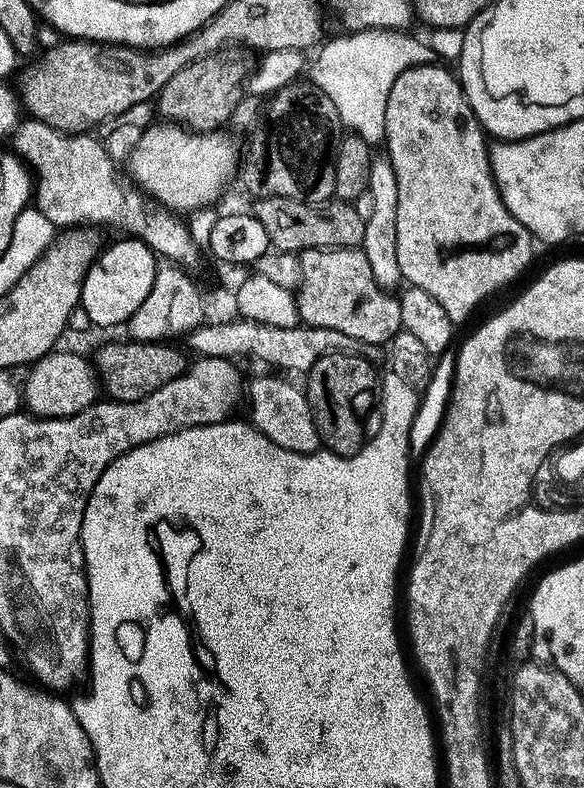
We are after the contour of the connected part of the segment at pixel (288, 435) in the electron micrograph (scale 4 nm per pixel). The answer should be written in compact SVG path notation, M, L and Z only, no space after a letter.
M260 378L250 386L250 410L253 427L288 453L312 456L321 451L323 437L318 434L311 399L305 391L303 394L300 389L280 378Z

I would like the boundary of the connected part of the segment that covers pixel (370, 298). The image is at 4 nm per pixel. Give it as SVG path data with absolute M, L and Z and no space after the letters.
M355 248L299 253L300 286L295 293L300 319L309 328L341 331L364 344L388 346L403 329L402 306L375 281L363 250Z

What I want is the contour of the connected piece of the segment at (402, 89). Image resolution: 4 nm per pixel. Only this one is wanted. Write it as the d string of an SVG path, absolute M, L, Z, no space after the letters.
M437 62L430 65L420 65L417 68L407 70L398 78L394 88L390 91L389 101L383 106L386 108L385 136L387 155L396 172L398 190L398 263L401 266L403 279L409 285L418 290L426 291L434 301L438 302L446 314L456 326L461 326L471 318L476 312L476 307L483 300L491 298L495 292L500 292L503 288L508 288L528 267L532 264L532 244L534 237L529 232L528 227L518 218L510 214L510 210L504 205L504 199L500 196L500 189L496 187L496 178L492 174L492 152L488 143L489 137L486 135L484 127L477 120L474 110L470 106L468 96L464 93L464 85L460 83L460 77L455 71L443 68L443 63Z

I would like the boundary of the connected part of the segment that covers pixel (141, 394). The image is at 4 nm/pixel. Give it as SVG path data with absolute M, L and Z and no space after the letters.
M127 343L108 344L96 352L94 367L99 379L106 385L106 396L108 392L109 401L118 404L142 402L142 398L150 398L154 390L162 390L162 386L170 386L170 382L182 378L182 374L186 374L189 370L190 360L187 360L171 343Z

